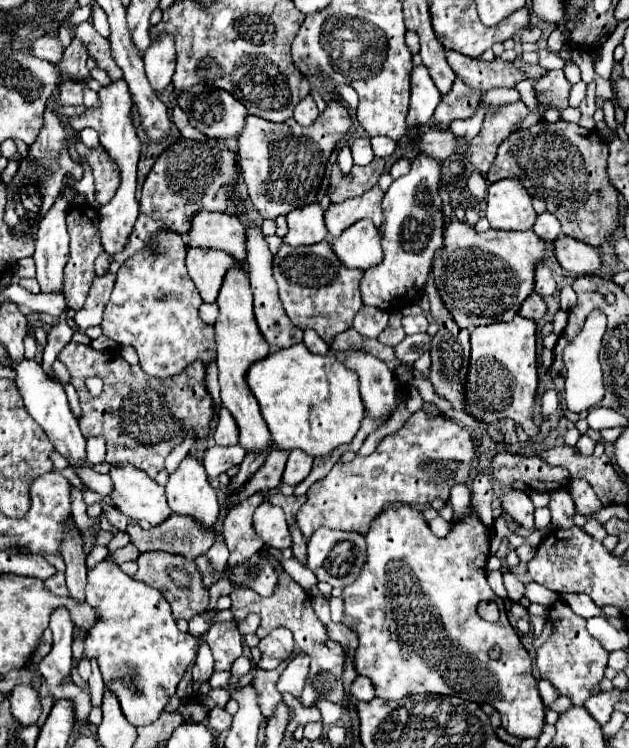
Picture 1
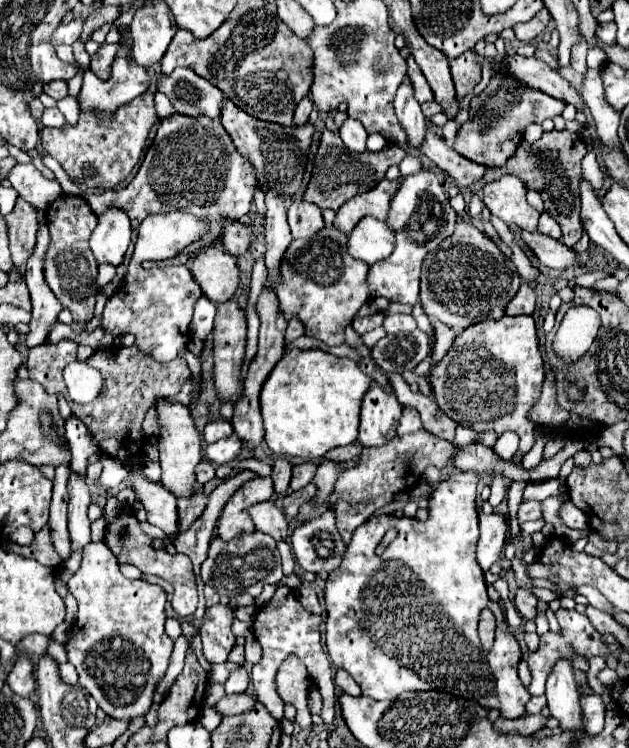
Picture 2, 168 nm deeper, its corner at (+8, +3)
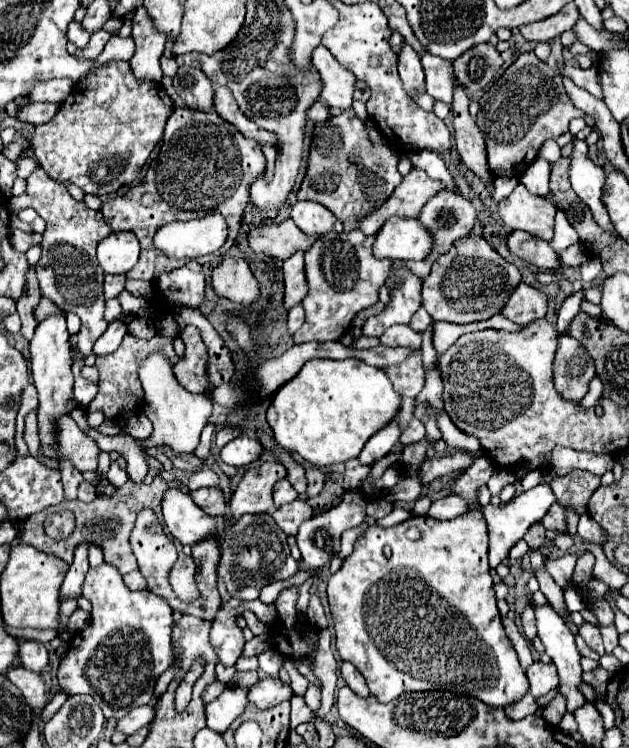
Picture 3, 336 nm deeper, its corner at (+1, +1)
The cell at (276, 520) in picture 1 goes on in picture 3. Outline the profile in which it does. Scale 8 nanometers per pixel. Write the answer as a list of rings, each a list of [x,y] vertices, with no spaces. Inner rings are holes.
[[[297,498],[295,502],[289,502],[289,504],[283,504],[281,508],[277,508],[271,516],[277,522],[277,526],[283,528],[283,532],[287,536],[295,536],[297,534],[297,528],[305,520],[309,520],[313,516],[313,508],[305,500]]]

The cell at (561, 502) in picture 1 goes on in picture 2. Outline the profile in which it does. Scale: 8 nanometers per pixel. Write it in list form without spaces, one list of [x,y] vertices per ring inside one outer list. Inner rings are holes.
[[[570,500],[562,506],[560,518],[564,520],[564,524],[566,524],[568,528],[578,528],[578,530],[588,528],[588,518],[586,518],[586,514],[584,514],[580,508],[576,508]]]

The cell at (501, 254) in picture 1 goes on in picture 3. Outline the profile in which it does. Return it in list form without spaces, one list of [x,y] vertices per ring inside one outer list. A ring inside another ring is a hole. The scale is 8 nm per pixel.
[[[483,236],[459,238],[449,252],[439,256],[431,268],[431,274],[423,280],[423,308],[435,322],[443,320],[453,324],[471,324],[489,320],[503,310],[503,304],[507,304],[519,282],[521,272],[507,262]]]

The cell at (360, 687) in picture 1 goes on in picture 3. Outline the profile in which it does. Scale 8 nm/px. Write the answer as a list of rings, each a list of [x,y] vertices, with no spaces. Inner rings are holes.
[[[345,662],[345,664],[341,666],[341,676],[343,676],[343,680],[347,682],[347,686],[349,686],[357,696],[361,696],[361,698],[367,698],[367,696],[369,696],[369,688],[367,688],[367,684],[365,684],[365,678],[361,676],[361,672],[357,672],[357,668],[355,668],[353,664]]]

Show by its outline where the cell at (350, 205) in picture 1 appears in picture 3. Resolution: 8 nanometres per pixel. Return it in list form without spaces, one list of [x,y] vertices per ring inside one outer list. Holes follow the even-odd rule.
[[[413,168],[403,182],[393,190],[393,194],[387,198],[387,202],[371,212],[371,216],[365,216],[359,220],[359,230],[363,234],[375,234],[383,222],[391,216],[399,218],[415,218],[421,210],[421,206],[437,192],[443,190],[443,184],[437,180],[431,180],[423,170]]]

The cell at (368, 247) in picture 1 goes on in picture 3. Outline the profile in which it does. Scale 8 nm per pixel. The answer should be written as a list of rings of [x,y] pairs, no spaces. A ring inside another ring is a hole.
[[[391,218],[375,234],[373,256],[389,260],[423,260],[429,254],[429,248],[431,236],[417,220]]]

